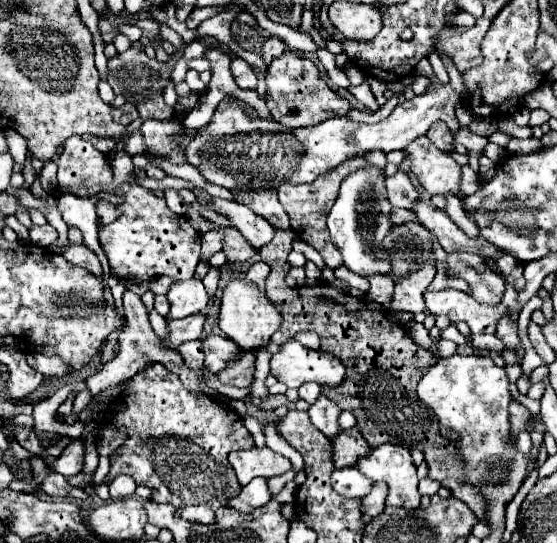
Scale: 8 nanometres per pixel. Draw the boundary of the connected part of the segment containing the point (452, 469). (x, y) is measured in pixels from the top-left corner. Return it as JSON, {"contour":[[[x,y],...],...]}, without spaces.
{"contour":[[[277,231],[271,243],[259,249],[261,259],[271,265],[265,293],[283,315],[283,323],[271,335],[271,343],[283,345],[293,339],[297,331],[315,331],[321,339],[321,351],[335,355],[347,369],[341,385],[323,387],[321,393],[357,417],[357,429],[371,447],[395,443],[411,449],[421,443],[421,451],[429,467],[427,477],[439,481],[441,487],[449,489],[453,497],[461,499],[479,521],[485,521],[483,499],[479,491],[461,479],[463,463],[455,459],[457,443],[441,437],[435,413],[417,397],[419,379],[423,377],[423,371],[431,367],[431,363],[437,363],[437,357],[421,345],[413,343],[403,325],[389,319],[389,311],[369,309],[365,301],[349,293],[341,293],[329,283],[289,287],[285,277],[291,269],[287,255],[291,253],[293,239],[293,231]]]}

